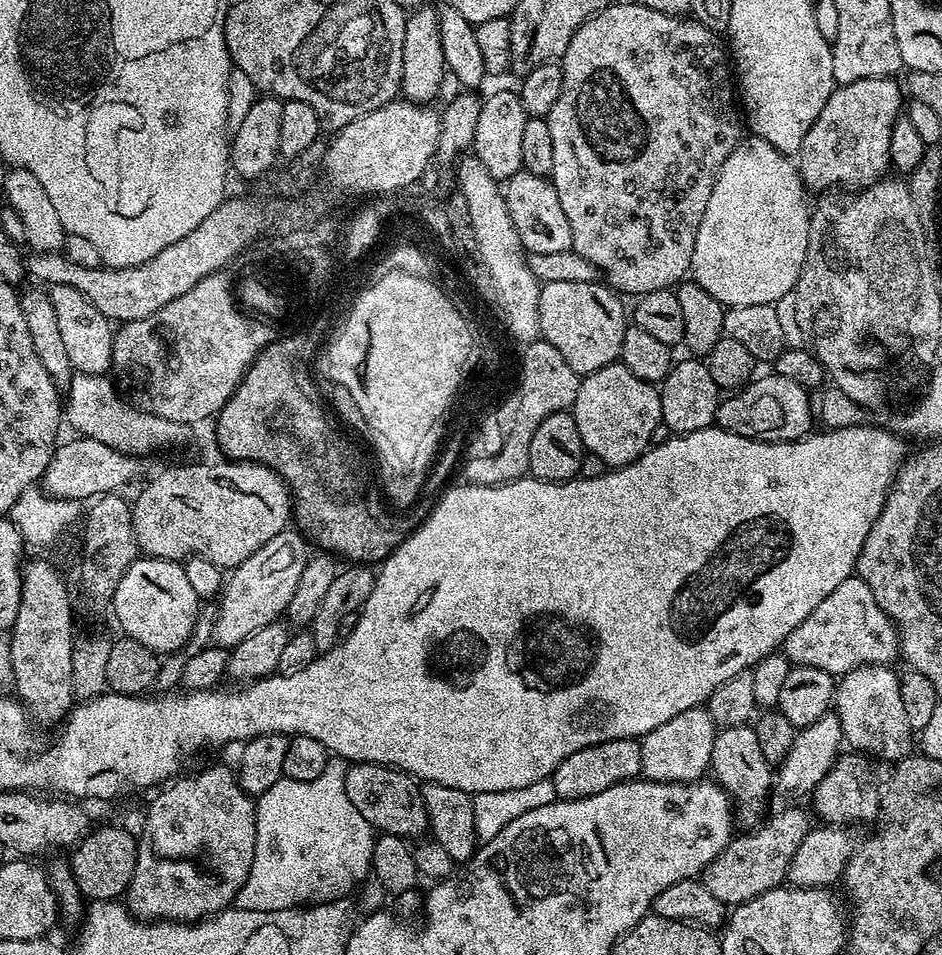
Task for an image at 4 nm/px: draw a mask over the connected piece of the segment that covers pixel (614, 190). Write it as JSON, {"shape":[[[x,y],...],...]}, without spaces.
{"shape":[[[612,2],[598,15],[590,17],[576,31],[574,38],[570,38],[570,46],[566,46],[566,54],[562,57],[562,90],[558,94],[558,102],[554,102],[546,117],[550,126],[550,139],[554,142],[554,170],[550,179],[558,194],[558,202],[562,202],[562,214],[566,214],[566,222],[570,222],[571,251],[582,254],[586,262],[593,264],[597,273],[605,276],[603,279],[617,293],[633,292],[634,297],[641,298],[650,291],[671,289],[689,275],[698,226],[702,222],[706,202],[710,202],[716,176],[742,139],[742,112],[734,95],[734,76],[730,71],[725,45],[722,40],[720,45],[720,40],[717,33],[702,26],[694,18],[658,14],[658,10],[650,10],[650,6],[638,6],[634,2]]]}

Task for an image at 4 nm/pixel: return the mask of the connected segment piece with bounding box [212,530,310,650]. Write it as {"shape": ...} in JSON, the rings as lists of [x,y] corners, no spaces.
{"shape":[[[285,530],[270,538],[262,550],[250,554],[246,562],[231,569],[216,609],[212,635],[215,647],[234,649],[242,638],[254,634],[254,630],[277,623],[287,613],[294,590],[298,590],[298,578],[302,578],[302,570],[306,570],[309,555],[309,541],[299,531]]]}

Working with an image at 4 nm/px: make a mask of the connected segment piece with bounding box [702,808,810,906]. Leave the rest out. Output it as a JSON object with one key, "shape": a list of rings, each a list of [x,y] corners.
{"shape":[[[784,808],[781,812],[774,813],[772,817],[769,815],[766,822],[761,823],[755,830],[745,831],[742,834],[745,836],[737,835],[733,838],[722,850],[722,854],[718,854],[718,858],[714,858],[704,868],[702,879],[706,890],[710,890],[710,894],[714,894],[714,898],[718,898],[724,905],[735,906],[750,902],[750,898],[758,898],[766,894],[766,890],[781,887],[788,877],[792,859],[810,829],[809,813],[805,812],[800,808]]]}

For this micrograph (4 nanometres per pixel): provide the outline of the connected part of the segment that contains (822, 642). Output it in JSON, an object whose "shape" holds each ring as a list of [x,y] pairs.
{"shape":[[[853,574],[810,610],[806,622],[790,630],[782,645],[782,655],[788,659],[789,665],[814,666],[841,678],[856,668],[891,665],[891,660],[900,656],[900,635],[882,606],[874,602],[874,590],[870,590],[860,576]]]}

